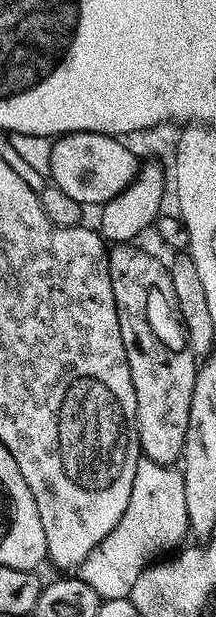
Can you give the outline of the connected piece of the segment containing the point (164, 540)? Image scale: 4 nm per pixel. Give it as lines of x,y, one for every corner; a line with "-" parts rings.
139,460
132,479
132,495
128,499
128,515
122,517
114,530
91,551
88,559
77,566
77,576
95,589
103,601
129,597
142,572
183,544
181,541
188,537
189,527
181,472
155,461

